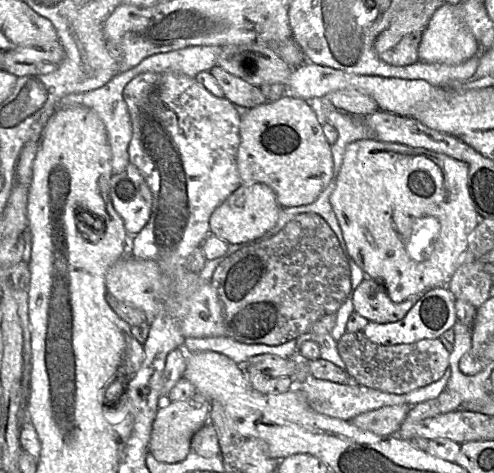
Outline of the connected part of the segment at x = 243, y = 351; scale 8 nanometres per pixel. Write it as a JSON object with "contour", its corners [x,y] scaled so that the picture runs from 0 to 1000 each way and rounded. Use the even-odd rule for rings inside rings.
{"contour":[[[460,710],[374,712],[372,734],[385,744],[431,742],[468,757],[478,767],[530,748],[557,748],[583,757],[599,740],[599,719],[591,717],[567,729],[484,723]]]}

